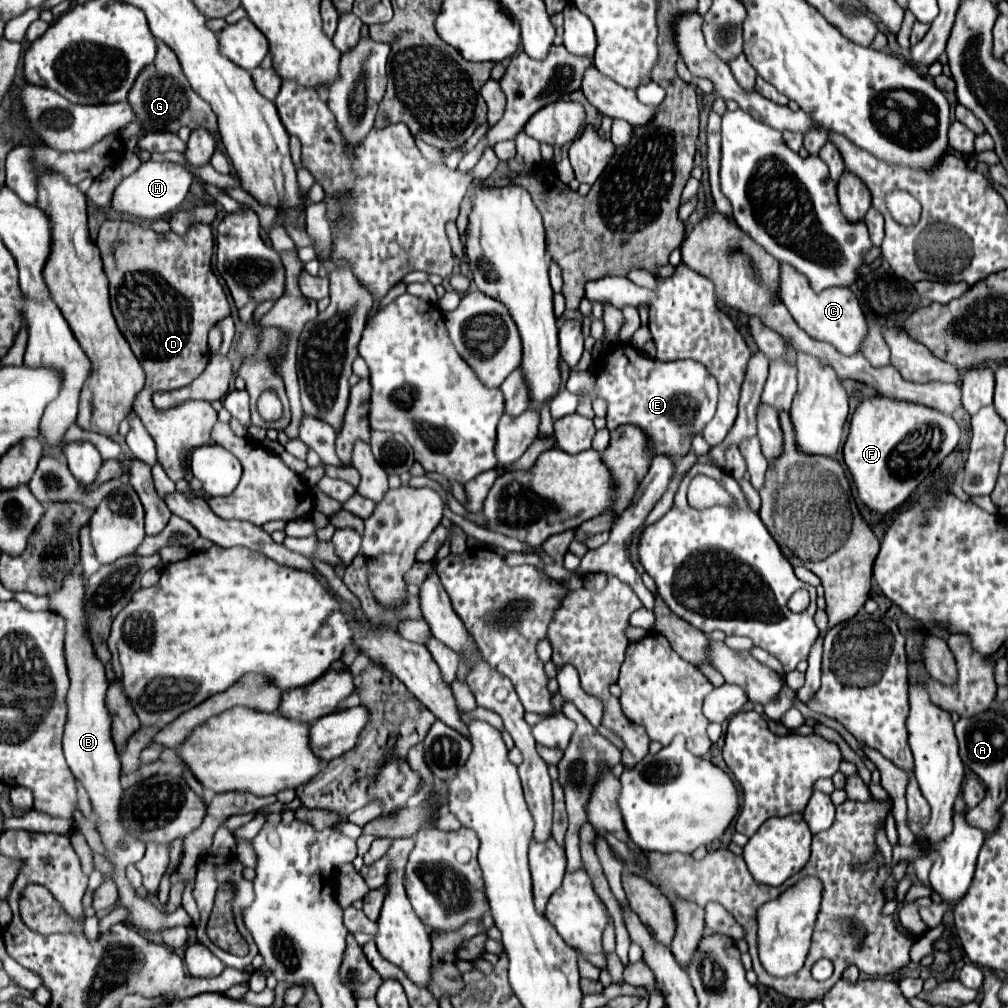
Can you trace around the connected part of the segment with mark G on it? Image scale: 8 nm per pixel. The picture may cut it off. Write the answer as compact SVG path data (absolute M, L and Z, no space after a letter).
M158 42L158 52L152 64L148 64L142 74L136 78L130 94L128 94L128 104L132 106L140 126L146 132L178 132L182 126L188 126L190 130L194 128L208 128L208 132L214 134L216 138L216 156L212 158L212 166L220 172L220 174L228 174L230 172L230 164L228 158L224 156L222 150L218 150L218 124L216 124L216 116L212 112L212 108L208 106L208 102L204 102L188 84L180 62L176 58L176 54L164 46L164 42Z

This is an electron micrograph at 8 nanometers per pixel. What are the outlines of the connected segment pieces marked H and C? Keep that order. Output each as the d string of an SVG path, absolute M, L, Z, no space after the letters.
M146 160L140 164L140 168L124 178L118 188L112 194L110 208L118 214L128 214L140 220L156 220L164 218L166 214L172 214L186 198L192 184L192 174L184 170L180 164L174 162L154 162Z
M780 262L780 300L784 302L796 324L814 340L830 342L838 352L846 356L860 352L860 342L868 332L868 324L850 288L834 286L822 292L814 292L812 286L808 286L808 280L804 280L798 270L792 270L790 266L784 266Z

